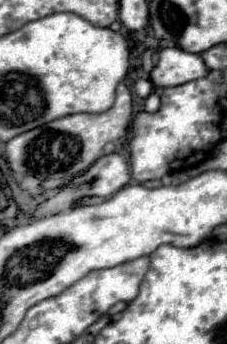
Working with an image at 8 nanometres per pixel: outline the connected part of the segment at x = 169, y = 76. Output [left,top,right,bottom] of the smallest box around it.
[151,47,209,87]

